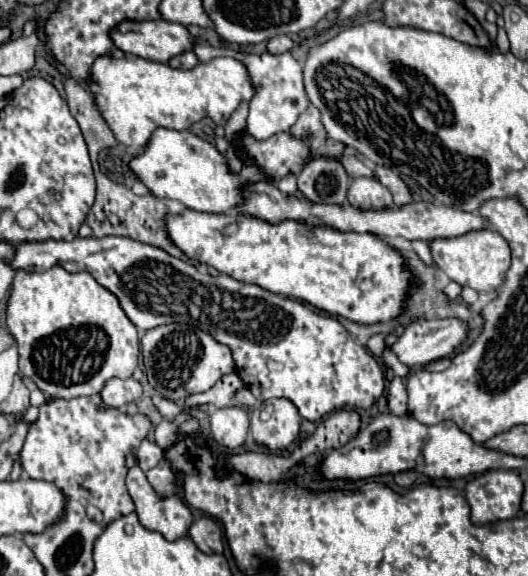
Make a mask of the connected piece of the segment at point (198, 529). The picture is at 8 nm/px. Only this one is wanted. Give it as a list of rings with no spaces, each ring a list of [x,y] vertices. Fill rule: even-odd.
[[[204,515],[192,521],[188,535],[194,539],[196,547],[208,555],[222,555],[224,553],[224,539],[222,539],[222,529],[220,525]]]

